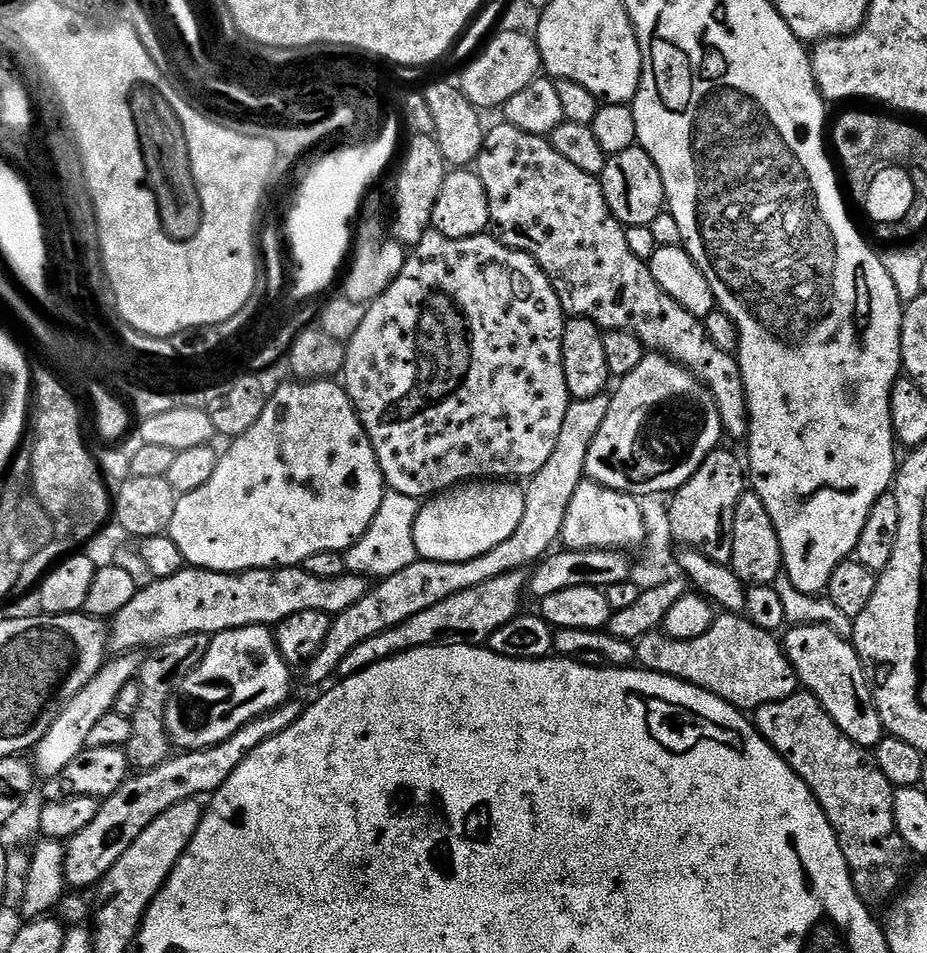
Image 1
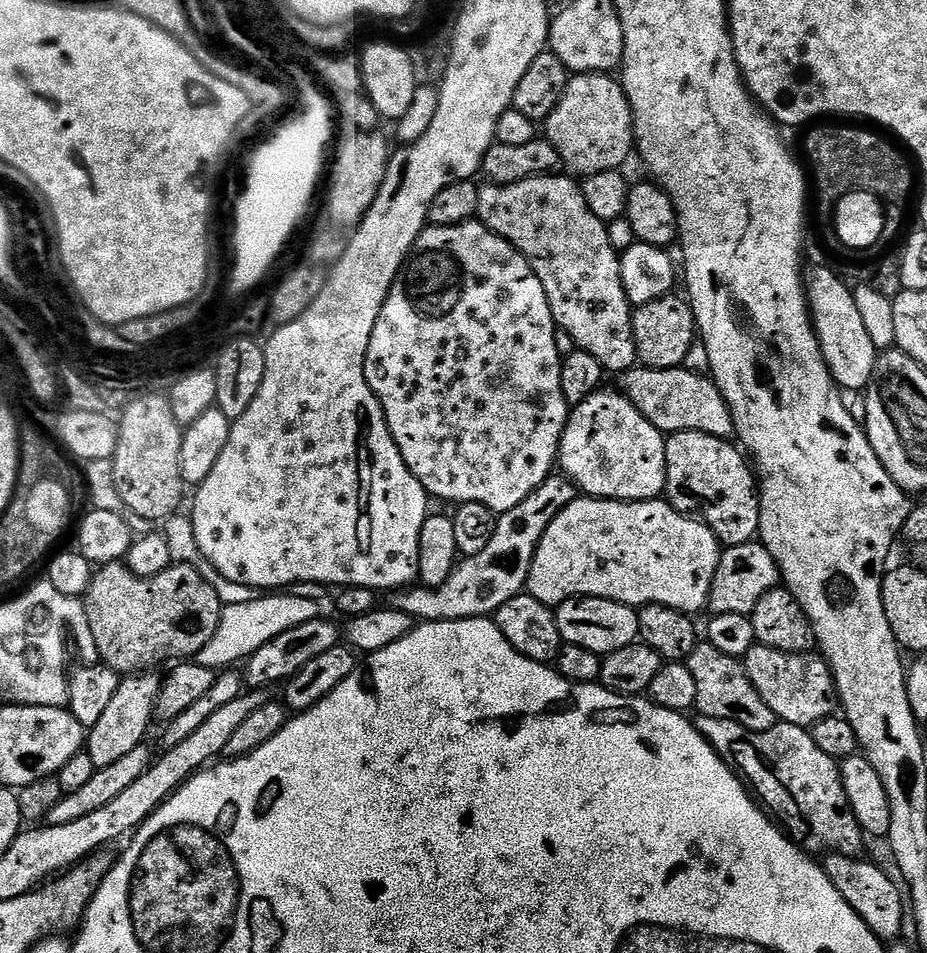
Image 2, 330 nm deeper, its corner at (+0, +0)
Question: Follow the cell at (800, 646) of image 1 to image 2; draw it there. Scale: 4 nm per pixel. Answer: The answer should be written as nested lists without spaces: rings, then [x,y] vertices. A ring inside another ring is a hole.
[[[757,646],[746,657],[749,676],[756,684],[764,701],[785,724],[796,724],[811,729],[829,719],[838,708],[838,689],[831,664],[820,654],[783,652],[777,648]]]

